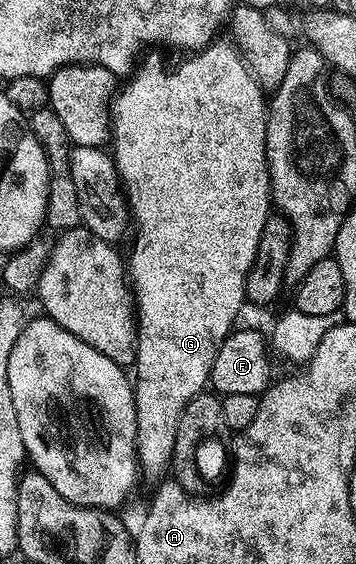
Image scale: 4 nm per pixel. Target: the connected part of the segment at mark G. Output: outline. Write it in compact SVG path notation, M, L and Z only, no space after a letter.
M222 40L212 42L210 46L205 46L202 50L187 56L187 59L180 66L175 66L172 70L166 70L163 67L161 55L149 55L140 66L138 63L134 73L124 81L128 82L124 84L123 91L121 91L121 86L109 106L109 150L115 160L115 171L119 174L121 190L125 195L130 221L133 223L133 234L135 230L135 243L131 246L131 255L126 255L125 270L129 275L129 285L133 291L137 323L133 385L135 388L135 407L137 408L139 463L144 471L163 469L166 471L171 465L178 421L181 420L186 405L194 397L204 393L211 377L216 349L219 343L227 339L227 335L238 323L235 321L239 318L239 309L245 306L247 296L247 275L250 274L255 263L257 248L261 244L261 232L265 228L265 220L273 212L271 168L267 165L269 102L258 78L255 77L251 67L243 61L239 47L230 41L227 42L222 42Z

